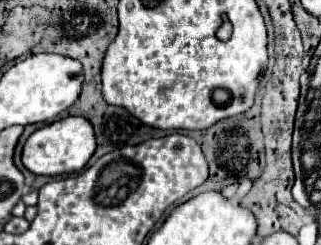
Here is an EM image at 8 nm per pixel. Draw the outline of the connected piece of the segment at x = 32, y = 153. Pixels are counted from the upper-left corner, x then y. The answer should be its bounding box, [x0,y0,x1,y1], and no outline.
[23,117,97,177]

